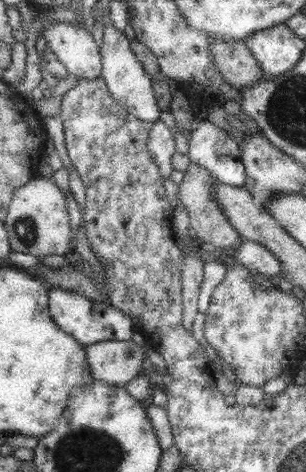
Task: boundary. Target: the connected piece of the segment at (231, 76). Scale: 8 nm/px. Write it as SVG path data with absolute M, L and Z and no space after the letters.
M214 40L210 50L218 70L234 90L249 88L262 79L260 64L244 42Z

